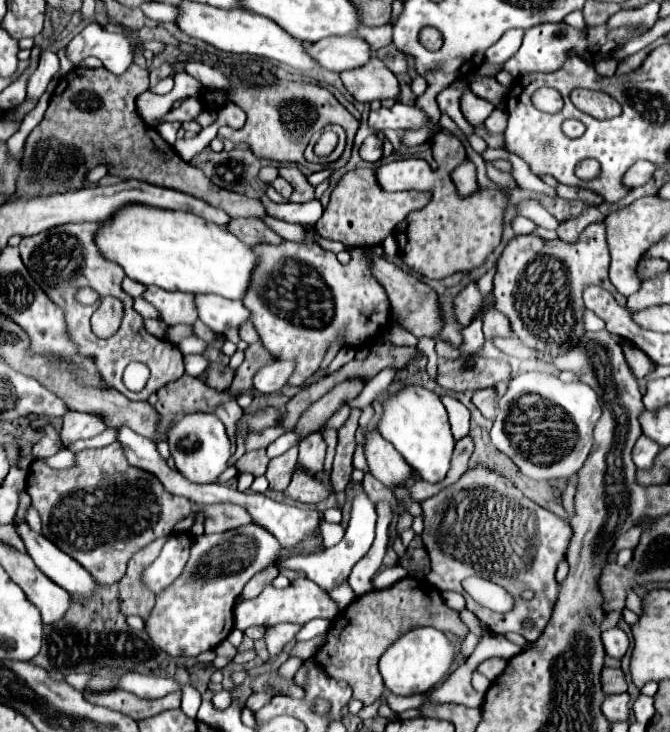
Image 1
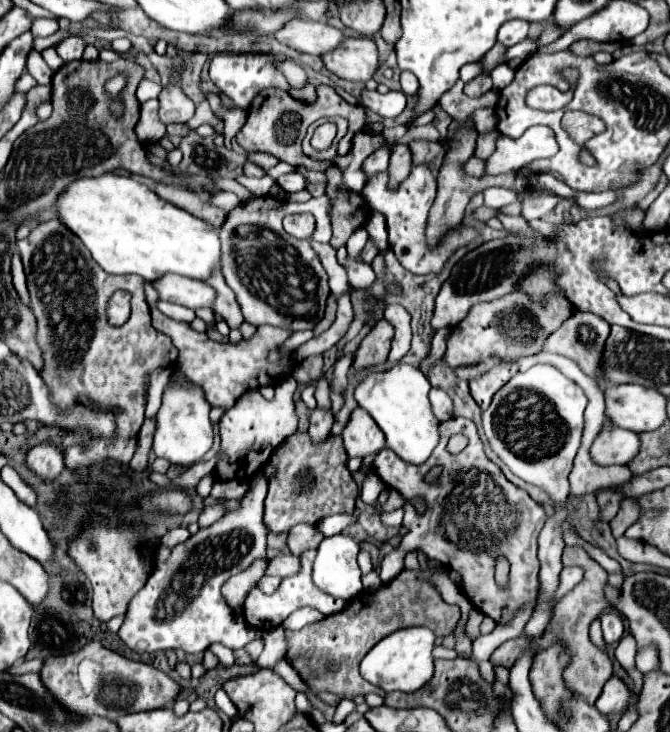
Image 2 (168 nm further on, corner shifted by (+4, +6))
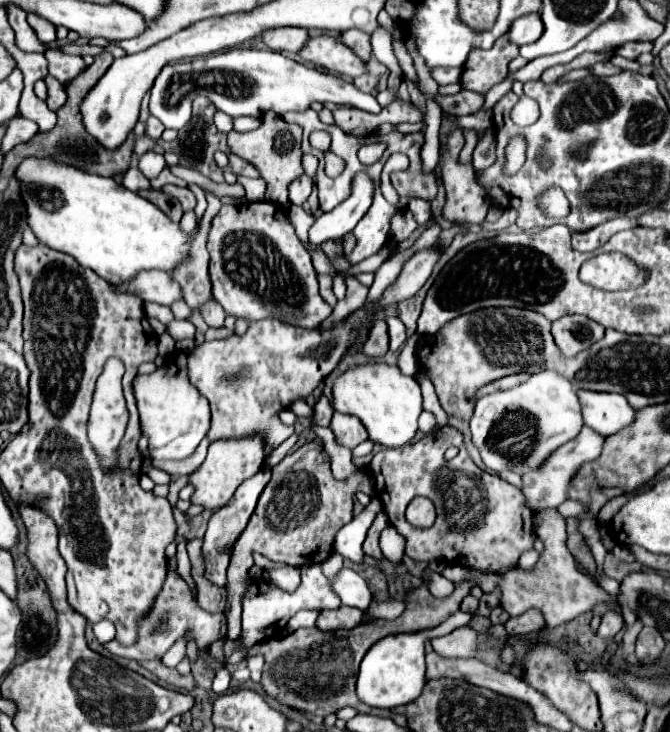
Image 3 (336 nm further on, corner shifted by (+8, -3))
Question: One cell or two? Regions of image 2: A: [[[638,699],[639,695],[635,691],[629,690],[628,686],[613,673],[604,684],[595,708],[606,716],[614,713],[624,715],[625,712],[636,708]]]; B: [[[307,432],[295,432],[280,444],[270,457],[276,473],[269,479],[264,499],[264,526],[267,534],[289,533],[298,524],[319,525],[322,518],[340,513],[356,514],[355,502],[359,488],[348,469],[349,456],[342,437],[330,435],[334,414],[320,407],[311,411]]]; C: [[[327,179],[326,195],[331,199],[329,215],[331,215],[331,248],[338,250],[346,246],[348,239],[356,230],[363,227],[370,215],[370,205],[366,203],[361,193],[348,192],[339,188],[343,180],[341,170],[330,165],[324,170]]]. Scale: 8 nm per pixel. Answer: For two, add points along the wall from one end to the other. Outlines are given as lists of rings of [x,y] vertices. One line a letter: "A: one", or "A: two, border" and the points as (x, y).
A: one
B: two, border (307, 432), (316, 442), (325, 439), (329, 434)
C: one

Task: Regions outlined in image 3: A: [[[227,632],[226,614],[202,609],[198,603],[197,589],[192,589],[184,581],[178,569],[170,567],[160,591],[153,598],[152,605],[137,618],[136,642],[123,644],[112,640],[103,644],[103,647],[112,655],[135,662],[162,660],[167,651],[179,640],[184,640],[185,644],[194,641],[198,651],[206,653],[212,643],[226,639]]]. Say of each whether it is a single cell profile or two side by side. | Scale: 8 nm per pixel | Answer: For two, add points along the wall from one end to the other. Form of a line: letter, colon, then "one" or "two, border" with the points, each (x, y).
A: one

